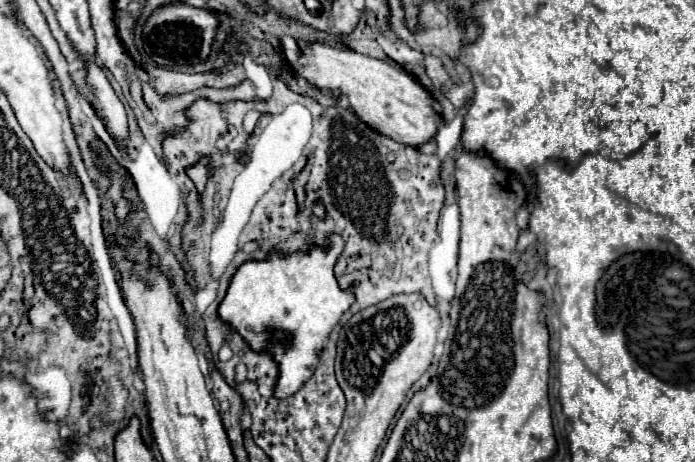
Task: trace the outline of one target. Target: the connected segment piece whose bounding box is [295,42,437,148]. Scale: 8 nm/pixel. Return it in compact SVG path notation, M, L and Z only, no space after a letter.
M315 42L307 52L301 54L301 64L301 70L295 70L297 76L319 88L339 90L341 94L345 94L355 114L379 134L385 134L395 142L411 148L419 148L437 134L433 98L407 72L393 68L383 60L319 42Z

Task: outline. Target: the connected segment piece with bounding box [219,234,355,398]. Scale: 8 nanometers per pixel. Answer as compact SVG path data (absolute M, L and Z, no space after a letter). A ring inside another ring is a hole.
M339 234L327 236L327 248L319 244L311 244L307 250L295 252L271 252L265 260L247 260L243 262L237 272L233 274L227 294L219 304L219 318L227 320L231 328L235 328L243 340L255 352L269 352L269 356L277 362L279 378L275 384L275 398L293 396L315 372L319 364L319 356L327 344L327 336L331 334L333 326L339 322L345 310L351 308L355 302L355 284L349 288L339 288L335 280L335 264L345 248L345 240ZM275 332L281 332L285 340L275 340Z

